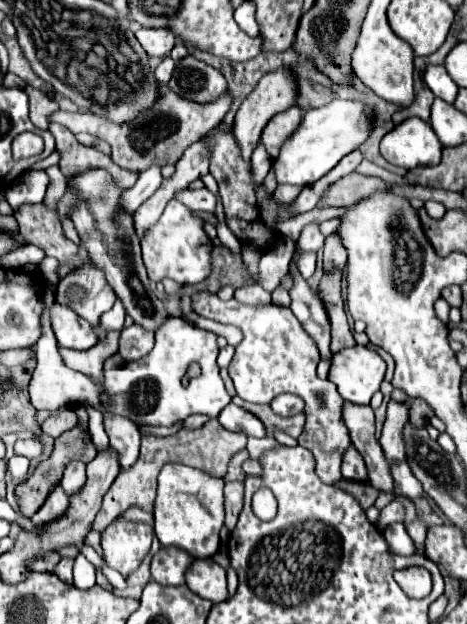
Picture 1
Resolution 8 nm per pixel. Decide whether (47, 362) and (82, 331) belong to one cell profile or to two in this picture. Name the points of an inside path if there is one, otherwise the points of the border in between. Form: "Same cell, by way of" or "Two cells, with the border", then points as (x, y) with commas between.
Two cells, with the border (55, 301), (50, 308), (50, 322), (52, 330), (56, 335), (56, 340), (59, 347)

